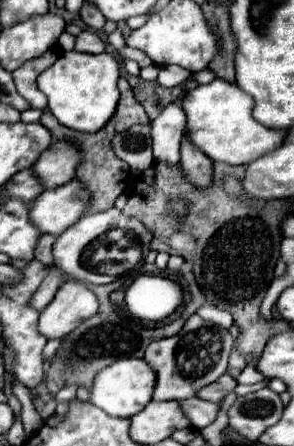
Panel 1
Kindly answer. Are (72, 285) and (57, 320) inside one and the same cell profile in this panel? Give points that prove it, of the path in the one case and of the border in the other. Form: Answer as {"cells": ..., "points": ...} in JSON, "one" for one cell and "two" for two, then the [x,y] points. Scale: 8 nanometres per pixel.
{"cells":"one","points":[[55,318]]}

